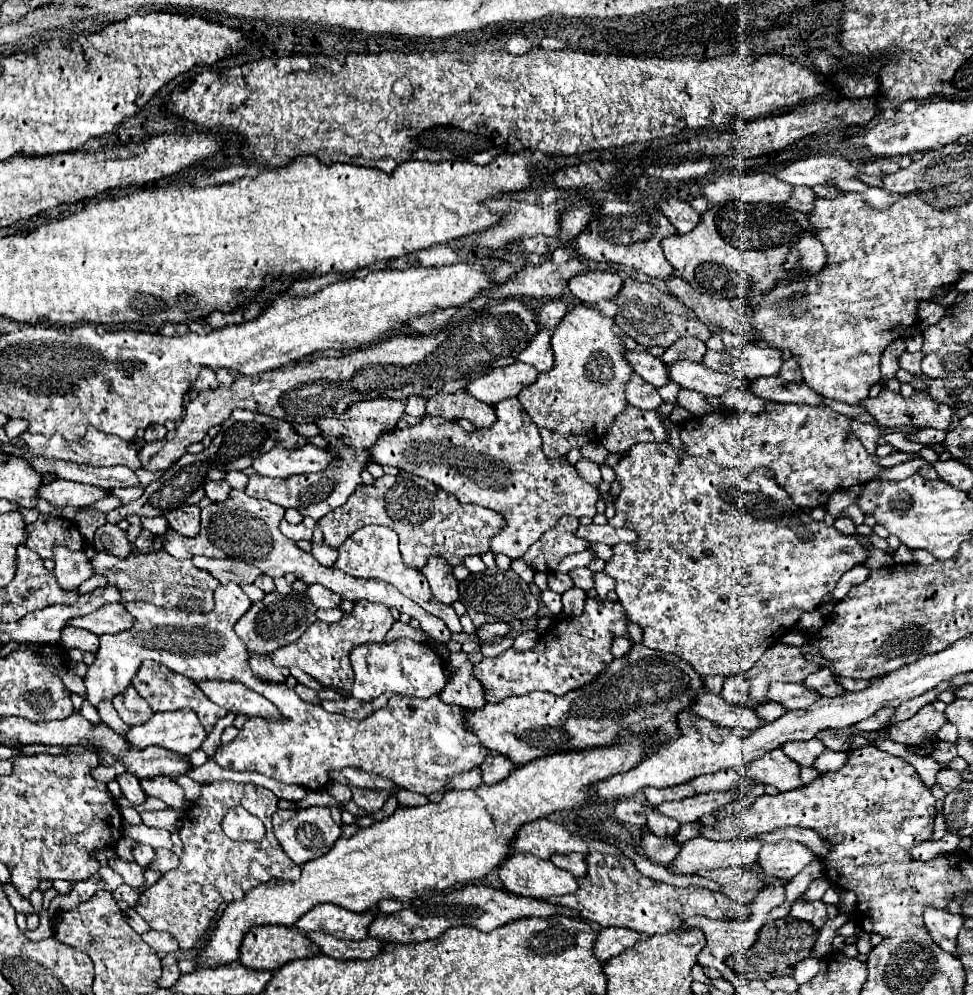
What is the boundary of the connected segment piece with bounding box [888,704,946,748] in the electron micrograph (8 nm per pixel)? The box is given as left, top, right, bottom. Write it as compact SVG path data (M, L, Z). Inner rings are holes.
M928 704L910 720L892 724L888 728L888 738L892 742L914 748L914 746L922 744L926 738L934 738L936 732L944 726L944 722L946 722L944 714L938 712L932 704Z

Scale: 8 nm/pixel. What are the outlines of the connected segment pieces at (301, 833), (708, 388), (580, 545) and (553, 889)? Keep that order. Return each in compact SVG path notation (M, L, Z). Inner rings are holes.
M310 806L304 810L278 810L272 816L272 824L274 824L274 834L276 834L282 850L296 864L304 864L308 860L320 858L322 854L330 852L330 848L342 834L342 828L330 816L330 808L320 808L320 806Z
M690 360L668 366L668 374L676 384L702 392L706 396L722 396L730 388L742 390L750 386L750 380L740 380L730 374L720 374L716 370L708 370L704 364L690 362Z
M564 516L558 520L554 530L548 530L540 536L538 542L534 542L522 560L534 570L534 572L552 572L558 568L558 564L568 556L576 552L588 550L588 542L576 536L576 530L580 526L578 518Z
M514 854L502 864L500 878L504 888L530 898L552 898L562 894L574 894L578 890L576 876L552 866L550 860L536 858L532 854Z

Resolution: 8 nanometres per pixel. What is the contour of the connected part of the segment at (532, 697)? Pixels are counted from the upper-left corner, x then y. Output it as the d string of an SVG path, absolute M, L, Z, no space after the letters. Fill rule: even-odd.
M632 642L632 648L622 658L614 658L592 684L564 696L540 690L512 696L500 704L486 704L476 712L466 710L466 718L488 750L504 754L518 764L550 754L614 746L624 730L642 740L644 752L652 752L672 742L672 738L680 738L678 714L692 710L690 706L700 692L704 692L704 678L688 662L674 654L652 650L642 642Z

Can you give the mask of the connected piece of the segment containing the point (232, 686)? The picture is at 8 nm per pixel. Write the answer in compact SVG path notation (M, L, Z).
M206 680L198 684L200 690L212 698L214 704L226 708L228 712L234 714L244 714L244 716L260 716L268 718L272 722L280 722L280 710L268 702L262 694L256 694L254 690L248 690L248 686L240 682L216 682L216 680Z

